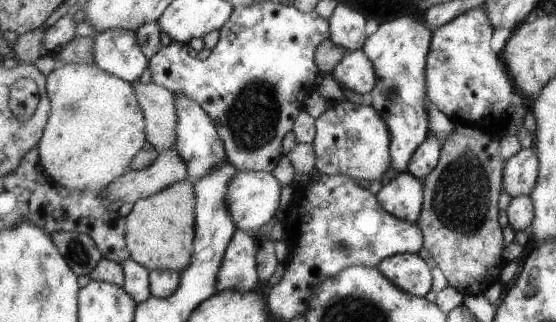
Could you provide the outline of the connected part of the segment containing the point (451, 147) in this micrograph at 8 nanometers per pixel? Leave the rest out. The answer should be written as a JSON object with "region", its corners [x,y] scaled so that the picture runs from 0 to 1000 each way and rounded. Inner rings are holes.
{"region":[[[817,385],[815,410],[795,441],[793,478],[781,528],[759,556],[759,658],[748,683],[757,720],[759,767],[782,811],[784,839],[793,842],[806,888],[829,913],[871,913],[879,882],[894,876],[905,832],[905,739],[894,689],[894,609],[901,596],[901,528],[897,435],[865,410],[851,385]]]}

